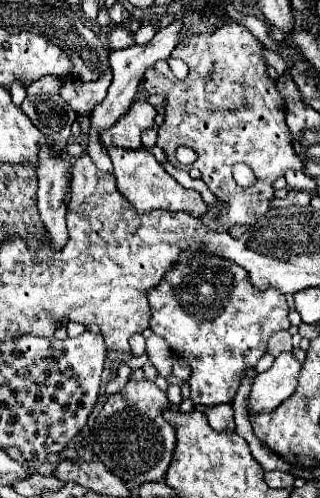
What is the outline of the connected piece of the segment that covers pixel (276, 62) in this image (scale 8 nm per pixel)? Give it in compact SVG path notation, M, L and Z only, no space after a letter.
M263 49L263 57L265 57L265 61L267 65L272 66L279 76L282 76L286 73L287 64L286 62L275 52L270 52L267 49Z

